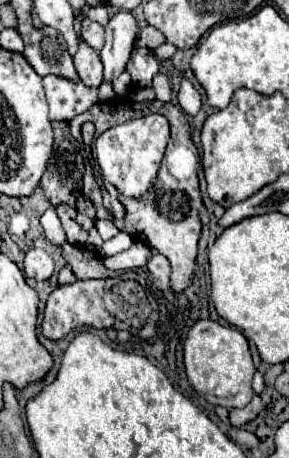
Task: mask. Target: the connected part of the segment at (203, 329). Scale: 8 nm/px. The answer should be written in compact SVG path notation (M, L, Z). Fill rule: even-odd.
M199 319L187 333L185 345L185 373L193 389L205 397L211 405L223 405L227 409L245 407L253 397L251 379L255 373L249 343L235 327L225 327L211 319Z

